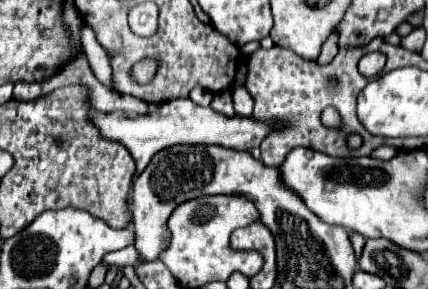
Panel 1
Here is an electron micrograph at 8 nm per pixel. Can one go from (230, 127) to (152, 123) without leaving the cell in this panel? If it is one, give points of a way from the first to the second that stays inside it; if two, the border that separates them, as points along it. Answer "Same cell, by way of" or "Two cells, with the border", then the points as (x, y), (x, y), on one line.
Same cell, by way of (191, 133)

